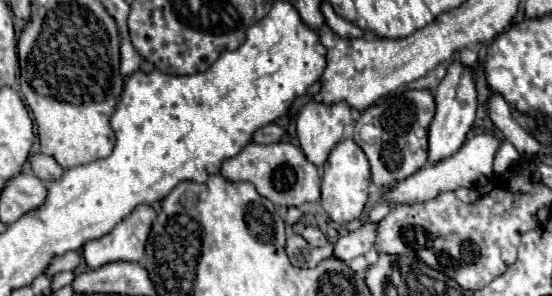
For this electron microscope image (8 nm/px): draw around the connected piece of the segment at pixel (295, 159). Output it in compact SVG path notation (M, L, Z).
M248 143L236 157L224 161L220 173L228 181L250 181L254 183L256 191L270 199L274 205L282 207L300 207L308 201L316 201L320 197L320 181L316 165L312 165L304 151L292 143L270 143L270 145L256 145Z

